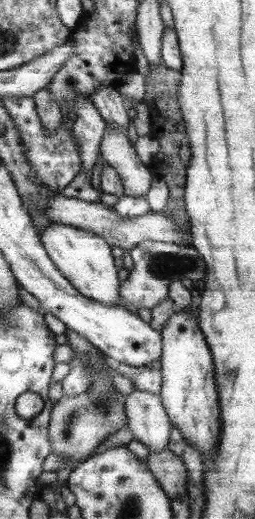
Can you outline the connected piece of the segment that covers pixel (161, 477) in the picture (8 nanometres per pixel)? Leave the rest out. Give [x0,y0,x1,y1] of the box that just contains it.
[147,448,187,499]

